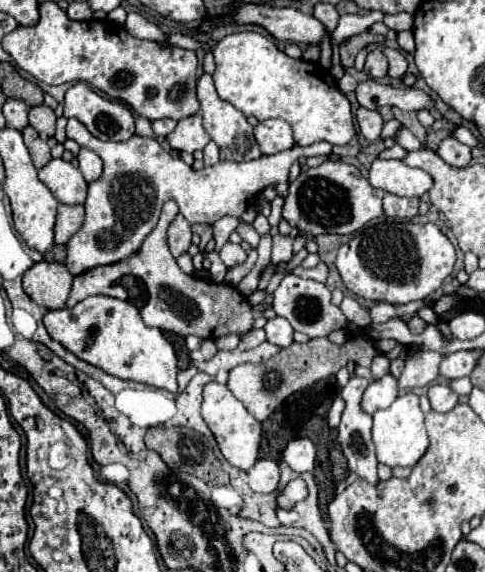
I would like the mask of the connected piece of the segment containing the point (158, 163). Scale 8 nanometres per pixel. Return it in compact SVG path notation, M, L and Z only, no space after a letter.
M77 118L67 122L67 138L73 138L79 146L91 148L103 160L101 178L89 182L85 202L85 222L67 242L65 266L73 276L101 266L115 264L133 254L145 236L155 228L159 212L167 200L175 200L179 212L189 224L213 224L223 216L241 216L247 206L255 202L255 196L269 184L277 184L279 194L287 194L287 174L291 164L305 156L331 154L329 142L315 142L311 146L293 146L277 154L263 154L249 162L223 160L215 166L200 170L187 166L183 160L171 158L159 140L131 136L127 142L103 142L95 138Z

